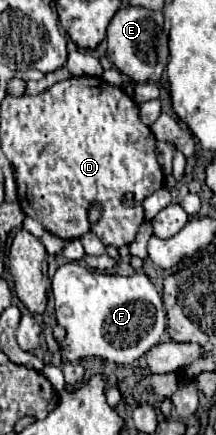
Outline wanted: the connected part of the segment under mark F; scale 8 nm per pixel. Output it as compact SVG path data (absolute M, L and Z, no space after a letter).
M67 263L53 277L55 315L66 331L61 345L63 361L81 361L89 355L103 357L117 365L129 365L145 355L153 345L165 341L167 313L155 285L145 273L129 277L89 271L79 263Z

